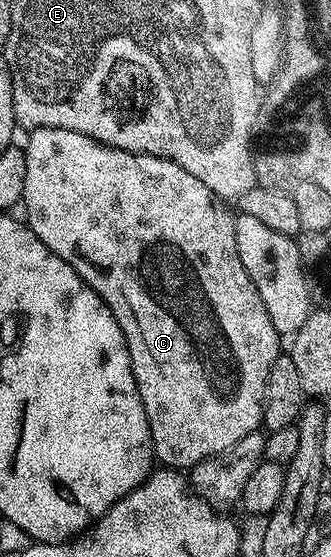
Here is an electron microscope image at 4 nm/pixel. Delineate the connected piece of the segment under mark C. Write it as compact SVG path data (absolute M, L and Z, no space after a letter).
M35 129L24 142L28 175L24 175L24 195L21 208L26 209L25 224L64 263L68 263L100 295L100 299L112 311L116 323L126 340L128 355L132 363L132 375L136 379L136 387L140 391L140 399L144 403L144 411L148 415L148 427L152 431L154 456L163 466L179 471L193 470L196 463L205 457L228 451L244 435L255 432L262 425L262 400L264 387L268 379L268 371L277 359L280 346L280 334L272 327L272 319L268 319L268 311L252 283L248 279L248 271L244 271L244 263L240 263L240 255L236 251L236 231L234 230L233 212L226 210L227 202L216 196L196 175L188 175L184 167L166 157L150 157L146 153L129 153L123 149L114 149L110 145L101 145L88 135L80 135L67 129Z

